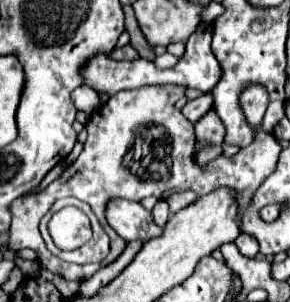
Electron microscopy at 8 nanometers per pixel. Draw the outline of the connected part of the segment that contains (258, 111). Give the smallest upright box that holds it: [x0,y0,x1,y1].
[241,86,267,129]

